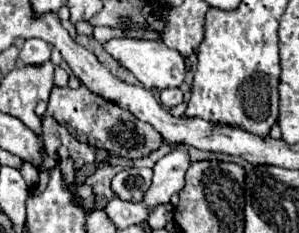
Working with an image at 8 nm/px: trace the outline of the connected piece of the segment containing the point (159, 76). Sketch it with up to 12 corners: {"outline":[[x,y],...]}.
{"outline":[[109,39],[103,49],[145,89],[179,87],[185,61],[165,43]]}

